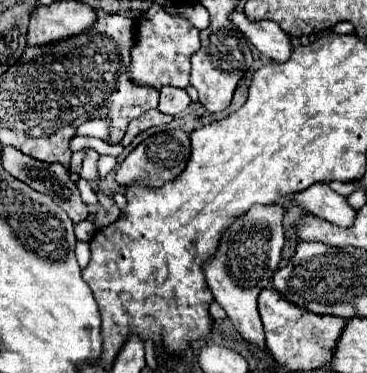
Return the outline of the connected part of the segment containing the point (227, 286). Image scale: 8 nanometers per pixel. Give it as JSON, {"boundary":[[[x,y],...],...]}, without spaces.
{"boundary":[[[254,205],[244,215],[236,217],[228,229],[224,229],[216,253],[202,265],[206,283],[214,299],[222,305],[240,337],[256,343],[260,349],[266,349],[266,345],[264,345],[262,321],[256,307],[256,297],[262,289],[270,285],[272,275],[282,259],[280,257],[280,251],[284,247],[282,213],[284,207],[280,205]]]}

